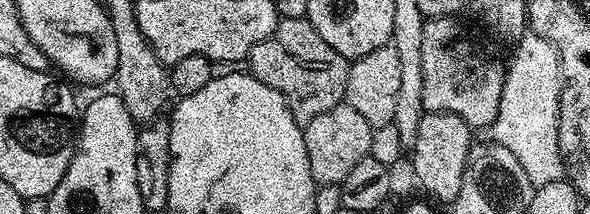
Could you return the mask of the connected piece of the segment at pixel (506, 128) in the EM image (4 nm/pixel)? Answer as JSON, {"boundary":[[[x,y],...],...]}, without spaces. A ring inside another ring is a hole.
{"boundary":[[[533,31],[521,34],[513,49],[514,58],[508,61],[506,70],[504,95],[500,95],[500,111],[496,115],[496,119],[489,125],[488,133],[496,144],[508,147],[508,151],[512,151],[512,155],[516,155],[520,167],[524,167],[528,179],[536,187],[556,183],[563,180],[566,172],[560,155],[560,135],[558,134],[558,112],[560,111],[560,95],[562,94],[562,64],[553,43]]]}

